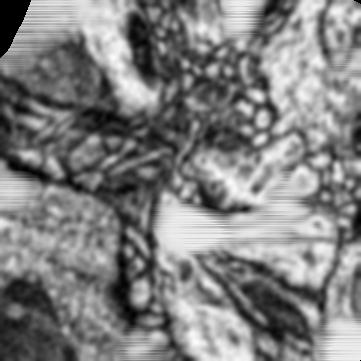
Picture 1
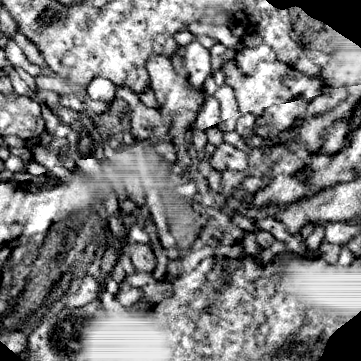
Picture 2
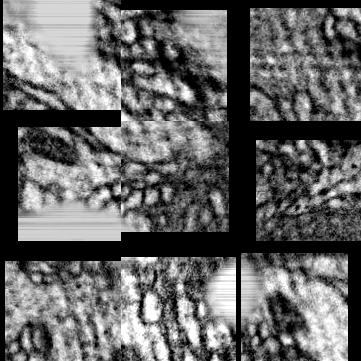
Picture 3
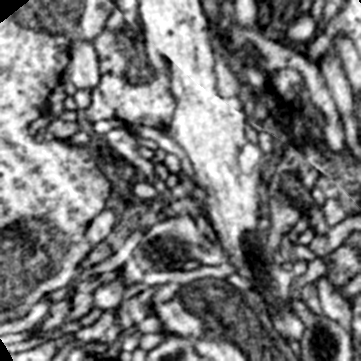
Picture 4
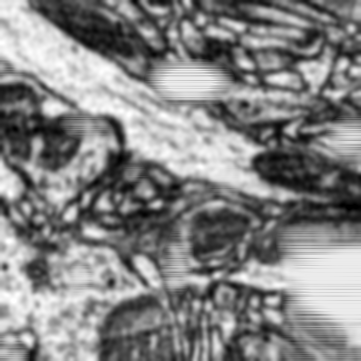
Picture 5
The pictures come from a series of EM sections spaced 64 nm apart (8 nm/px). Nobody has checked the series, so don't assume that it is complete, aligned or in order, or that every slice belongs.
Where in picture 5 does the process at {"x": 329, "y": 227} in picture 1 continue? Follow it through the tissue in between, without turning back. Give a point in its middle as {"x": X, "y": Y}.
{"x": 11, "y": 187}

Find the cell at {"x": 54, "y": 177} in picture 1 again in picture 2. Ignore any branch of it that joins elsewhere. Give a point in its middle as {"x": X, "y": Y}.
{"x": 154, "y": 292}

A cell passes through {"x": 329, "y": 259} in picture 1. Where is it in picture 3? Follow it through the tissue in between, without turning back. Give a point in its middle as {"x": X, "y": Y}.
{"x": 80, "y": 168}

